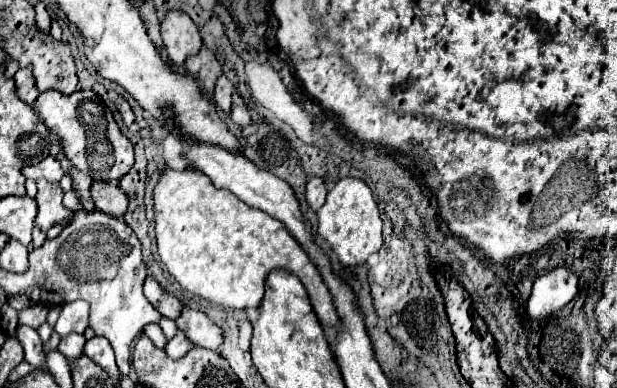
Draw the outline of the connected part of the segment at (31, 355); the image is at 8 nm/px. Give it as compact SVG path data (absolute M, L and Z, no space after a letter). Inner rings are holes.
M20 325L18 327L18 341L24 347L24 361L28 361L32 367L40 369L42 361L44 361L44 353L42 353L42 343L40 343L36 329Z

